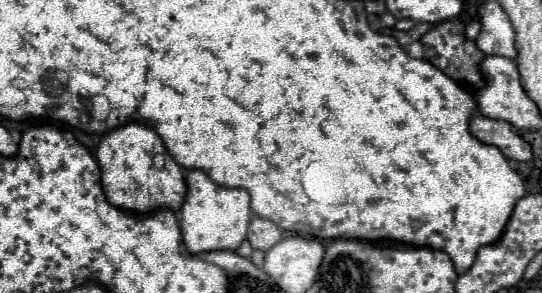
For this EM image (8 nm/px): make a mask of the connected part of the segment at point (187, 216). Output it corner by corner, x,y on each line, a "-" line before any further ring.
192,170
186,178
188,196
180,208
180,230
186,248
192,254
212,250
238,250
246,240
250,212
250,194
242,188
226,188
212,182
202,170

